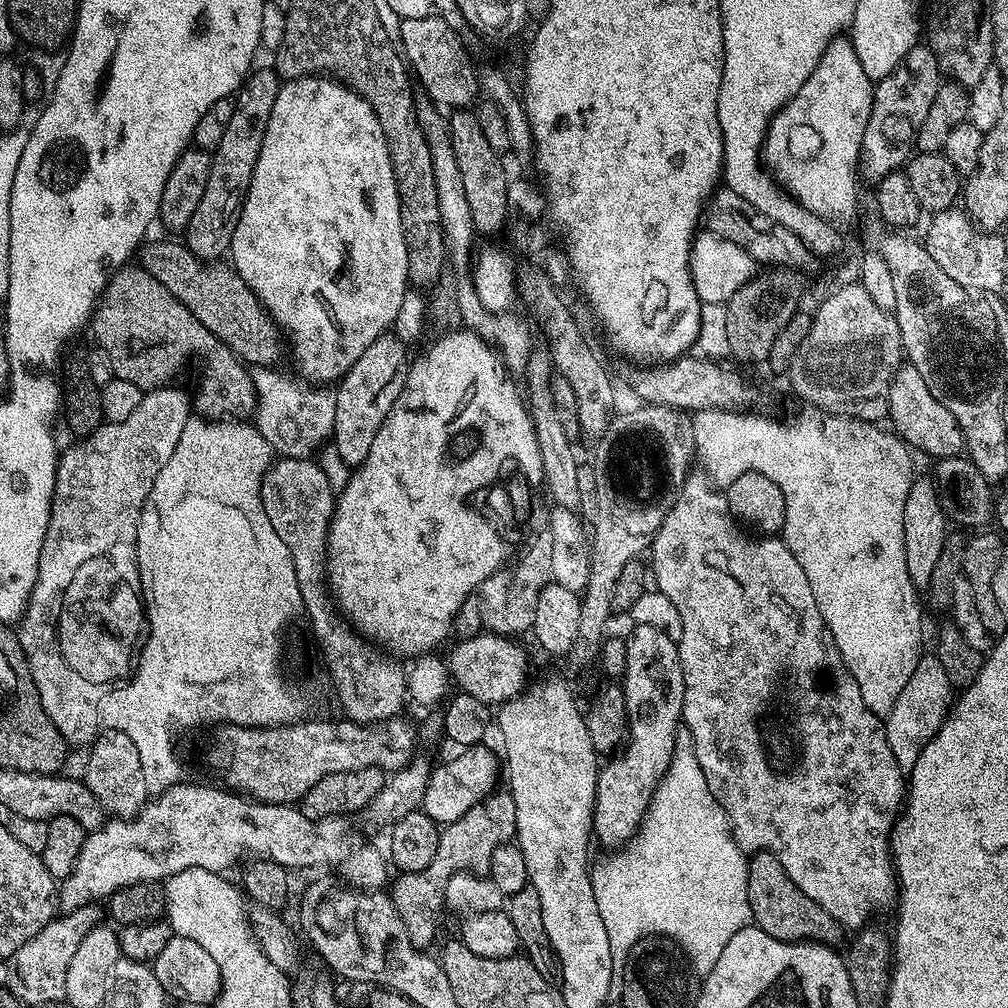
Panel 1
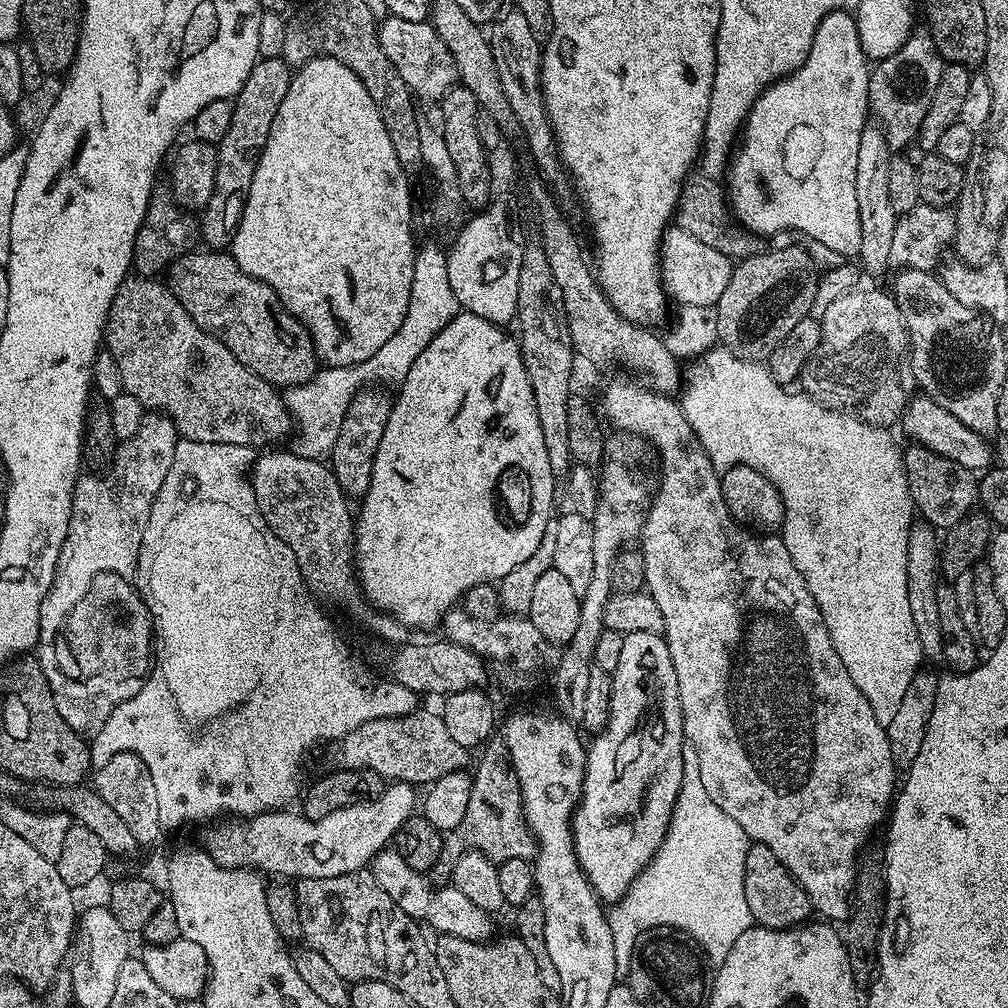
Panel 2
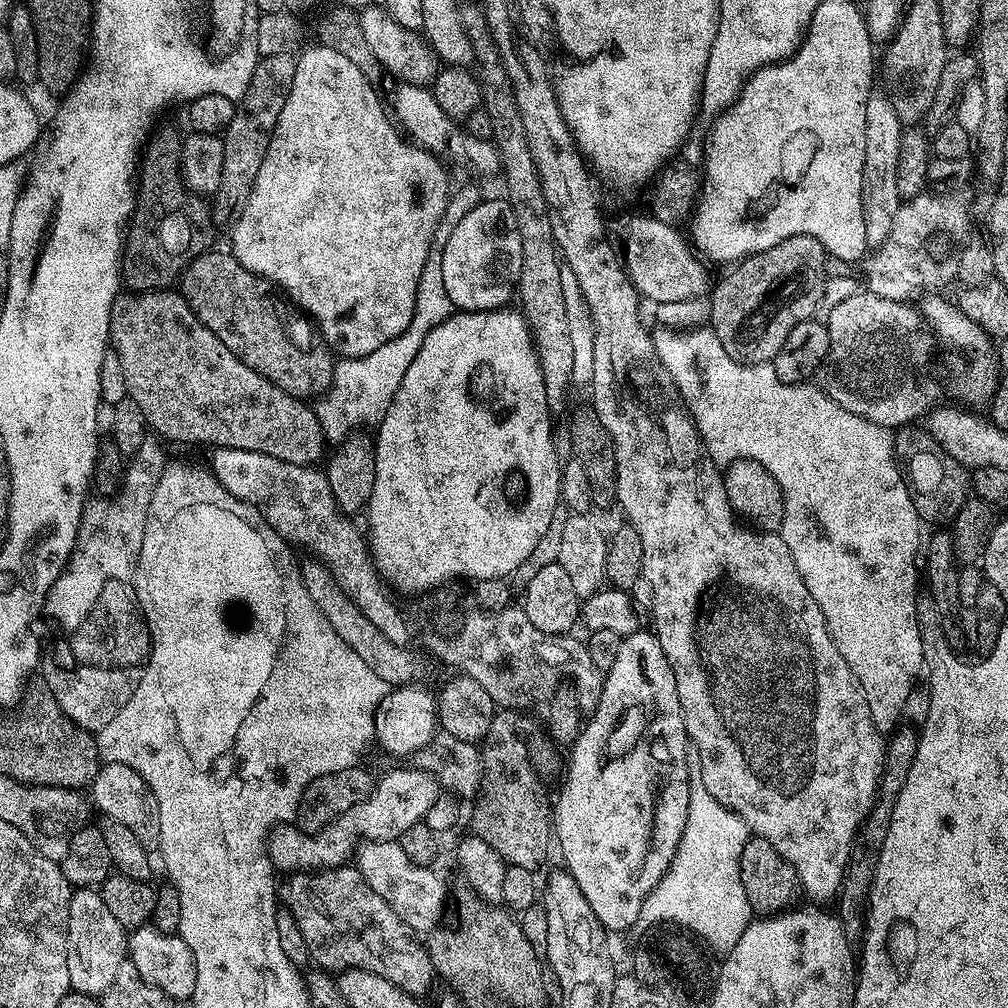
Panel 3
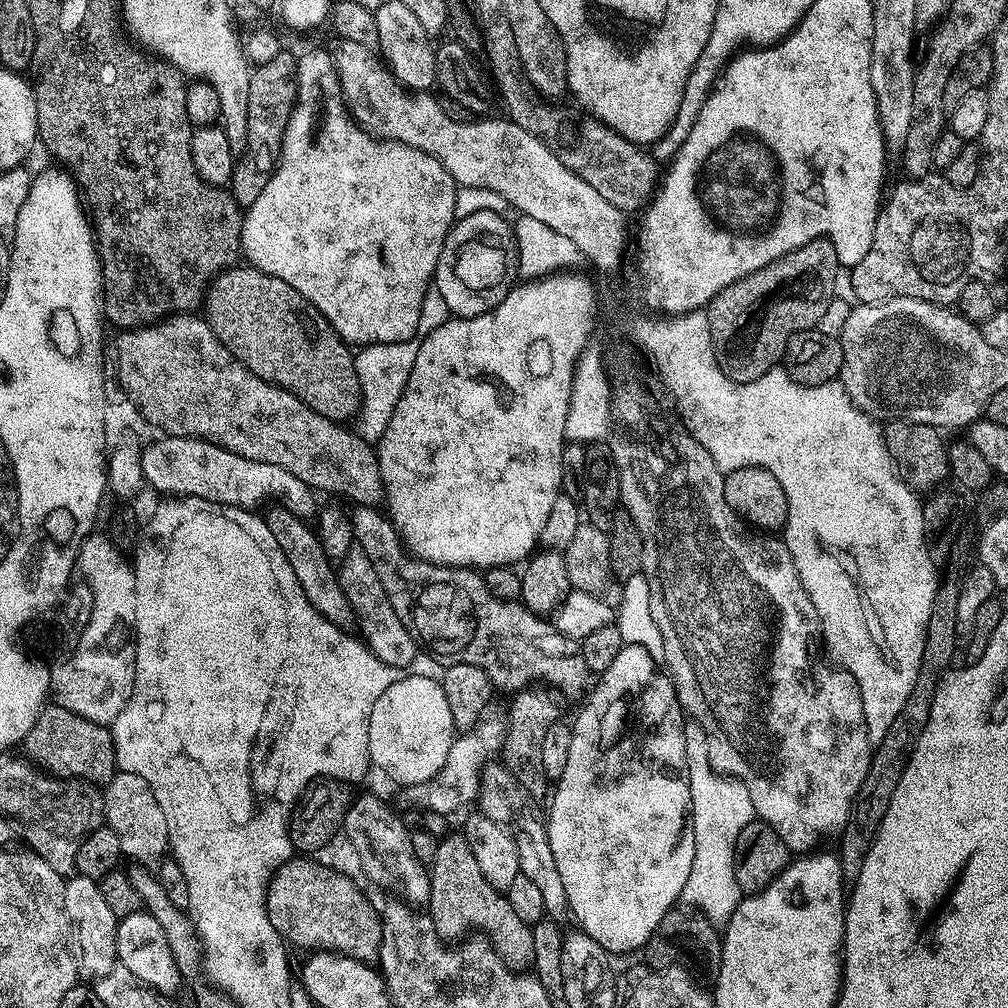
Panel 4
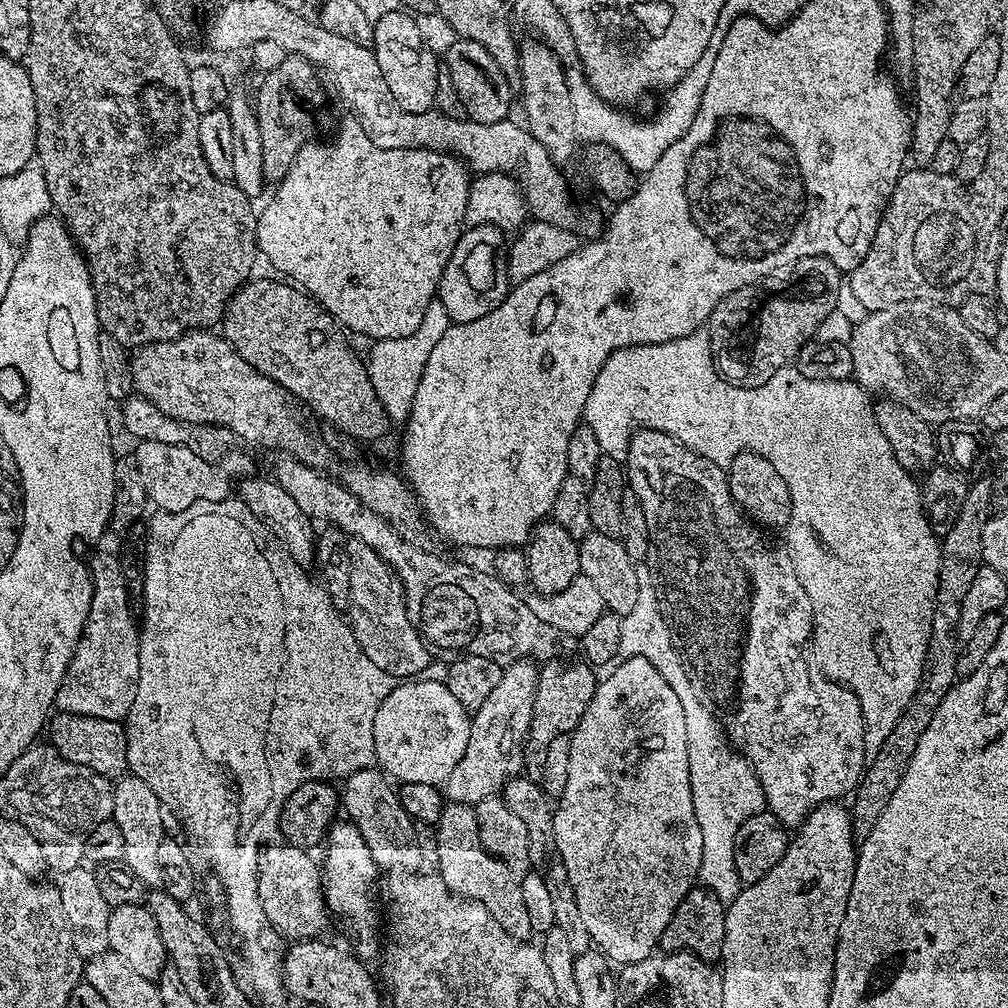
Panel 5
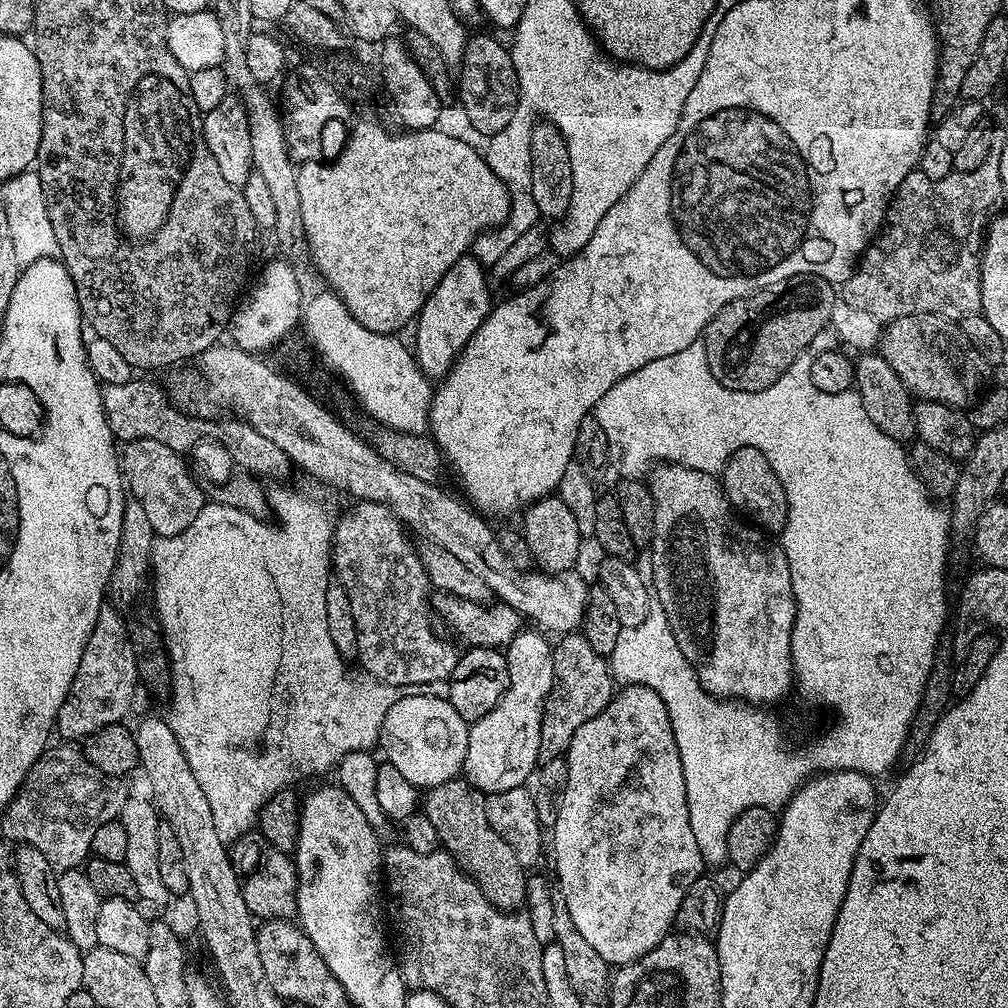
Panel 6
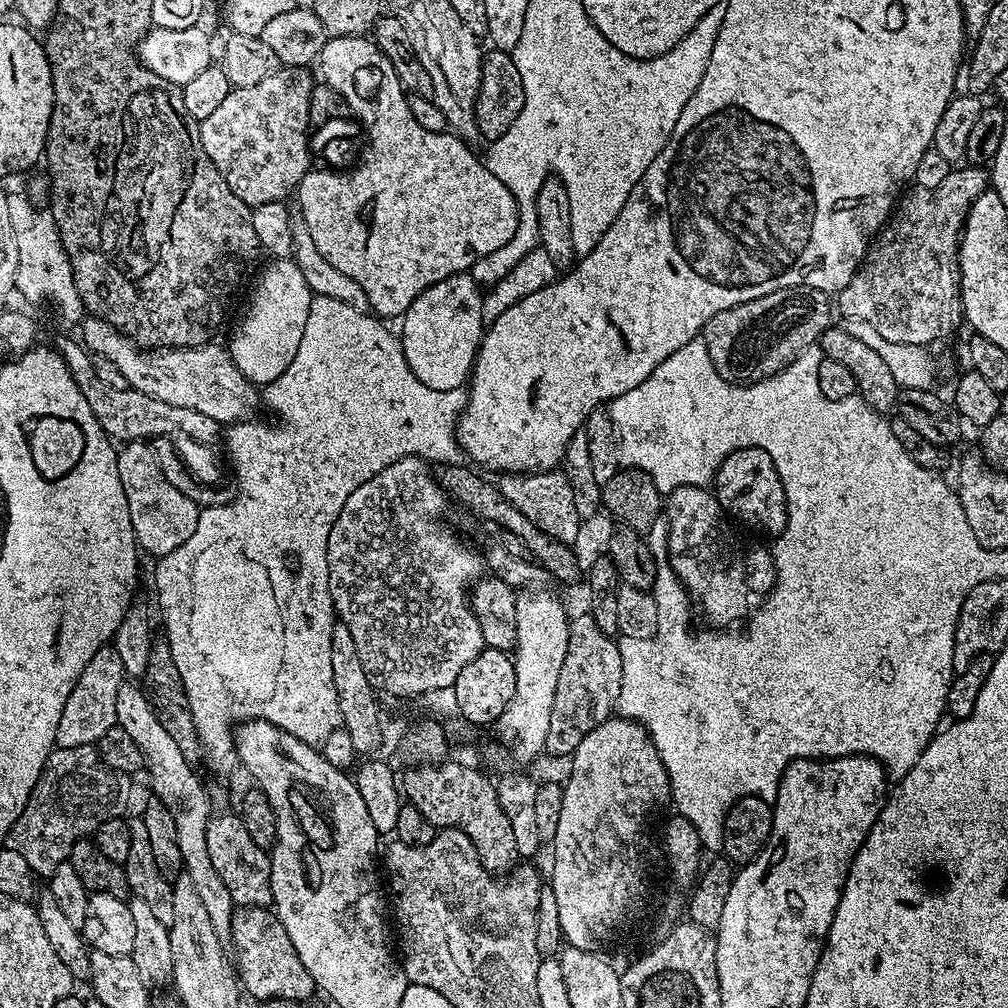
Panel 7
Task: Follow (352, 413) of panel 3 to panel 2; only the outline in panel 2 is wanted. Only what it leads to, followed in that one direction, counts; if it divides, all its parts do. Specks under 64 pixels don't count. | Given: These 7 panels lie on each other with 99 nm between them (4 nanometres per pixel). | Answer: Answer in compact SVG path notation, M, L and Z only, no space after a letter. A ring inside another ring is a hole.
M436 242L421 243L417 249L414 266L414 278L411 279L410 304L406 306L406 318L402 318L402 326L366 362L347 368L338 366L321 367L312 379L304 384L296 384L292 388L283 389L284 408L288 411L291 423L300 433L291 437L290 451L295 456L311 460L327 461L334 450L334 442L338 442L338 430L342 426L342 418L356 397L371 380L381 380L384 384L400 385L410 374L410 366L414 366L414 358L426 350L426 346L441 330L459 316L462 309L455 294L450 289L447 253Z

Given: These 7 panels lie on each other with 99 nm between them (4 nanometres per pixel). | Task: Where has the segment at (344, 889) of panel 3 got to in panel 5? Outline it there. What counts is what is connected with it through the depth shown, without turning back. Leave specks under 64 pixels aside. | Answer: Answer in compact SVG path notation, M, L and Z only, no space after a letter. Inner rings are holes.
M273 842L260 853L258 862L258 902L266 922L285 941L315 940L323 937L328 928L330 913L324 902L322 872L303 848L283 842Z

